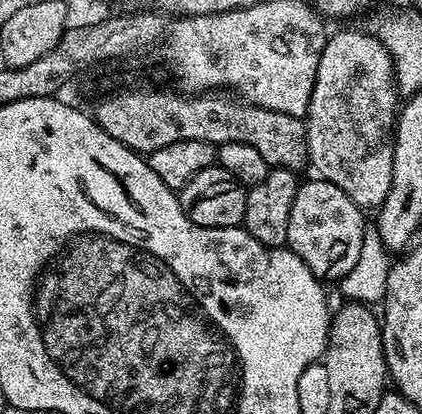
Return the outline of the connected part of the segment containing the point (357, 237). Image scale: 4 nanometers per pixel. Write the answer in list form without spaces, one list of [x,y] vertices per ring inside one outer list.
[[[317,176],[311,177],[311,182],[303,181],[296,192],[296,200],[292,200],[292,212],[288,215],[288,236],[286,246],[319,280],[334,278],[341,280],[345,274],[352,272],[356,265],[356,259],[360,256],[360,244],[364,244],[364,232],[368,228],[368,222],[364,215],[363,207],[357,206],[344,191],[336,188],[336,184],[325,182]]]

